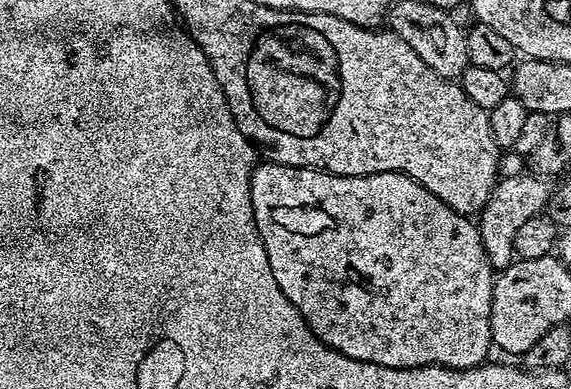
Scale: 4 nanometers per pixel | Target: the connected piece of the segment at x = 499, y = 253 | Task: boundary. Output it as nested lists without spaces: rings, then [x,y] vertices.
[[[521,174],[501,179],[492,191],[492,196],[478,216],[480,237],[493,269],[503,270],[513,263],[516,247],[516,231],[530,218],[541,215],[550,204],[549,181],[535,174]]]

